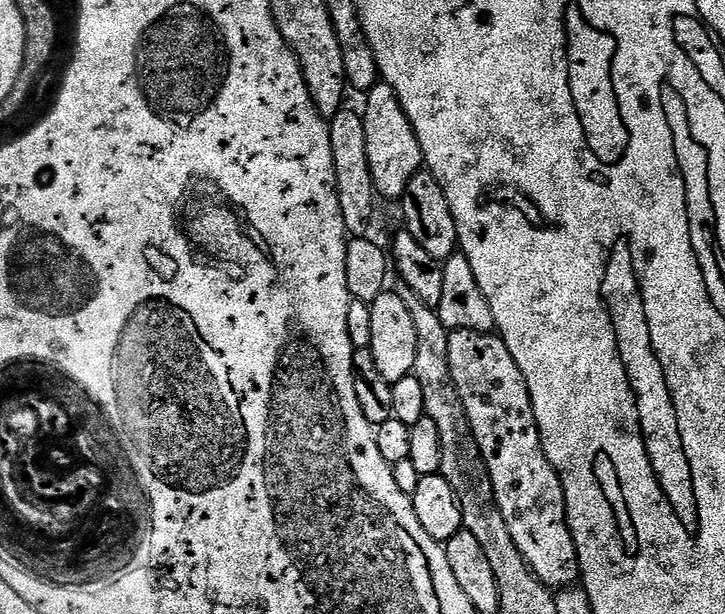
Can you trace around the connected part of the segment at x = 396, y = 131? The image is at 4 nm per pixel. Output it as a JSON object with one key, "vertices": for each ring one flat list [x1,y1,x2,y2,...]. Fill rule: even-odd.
{"vertices":[[378,82,363,97,364,129,366,130,366,158,370,162,370,178,381,201,396,200,403,197,406,186,414,174,424,168,422,146,410,126,410,118,398,102,398,94,389,84]]}

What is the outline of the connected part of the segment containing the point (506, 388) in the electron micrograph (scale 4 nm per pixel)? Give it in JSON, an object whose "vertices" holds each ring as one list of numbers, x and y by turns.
{"vertices":[[452,330,448,333,448,361,454,386,458,390,458,398,464,407,464,417,468,420,470,430,478,442,478,450,484,459,488,477,494,490,494,498,506,528,510,530,515,546,522,558,531,568,532,573,552,590,572,586,580,580,580,566,576,563,576,547,572,532,568,528,566,518,566,502,560,475,550,466,546,454,535,453,536,460,543,466,548,476,500,476,500,472,520,472,528,464,528,448,539,449,540,431,534,418,534,410,530,402,530,394,526,382,522,378,522,370,518,370,518,362,506,350,503,340,492,332,471,332,470,330]]}

